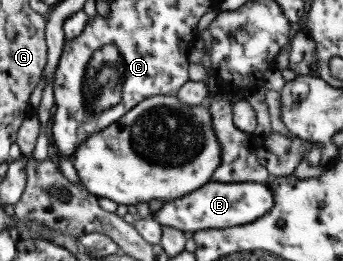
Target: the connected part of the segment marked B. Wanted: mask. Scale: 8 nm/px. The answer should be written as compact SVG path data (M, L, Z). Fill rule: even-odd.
M209 181L177 200L165 202L153 218L161 225L181 230L183 233L208 229L223 229L231 226L250 224L267 214L274 205L274 194L267 184L222 183Z

